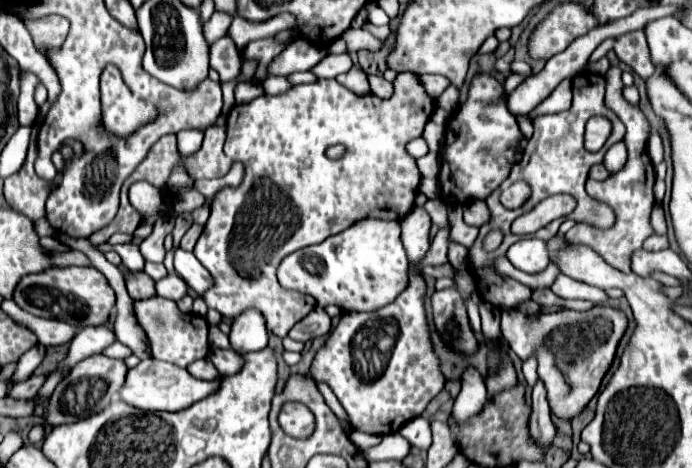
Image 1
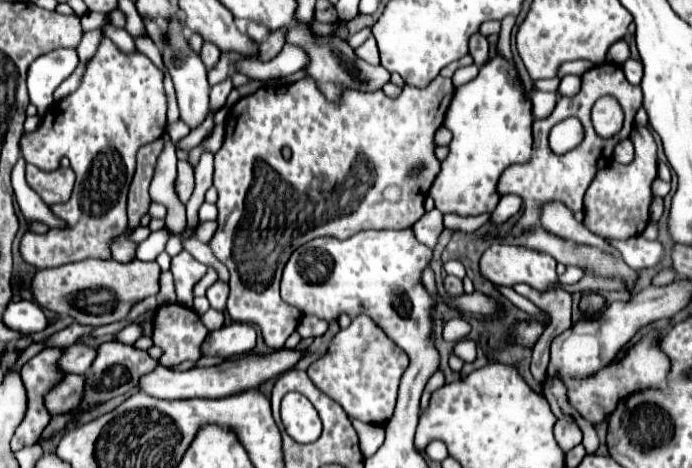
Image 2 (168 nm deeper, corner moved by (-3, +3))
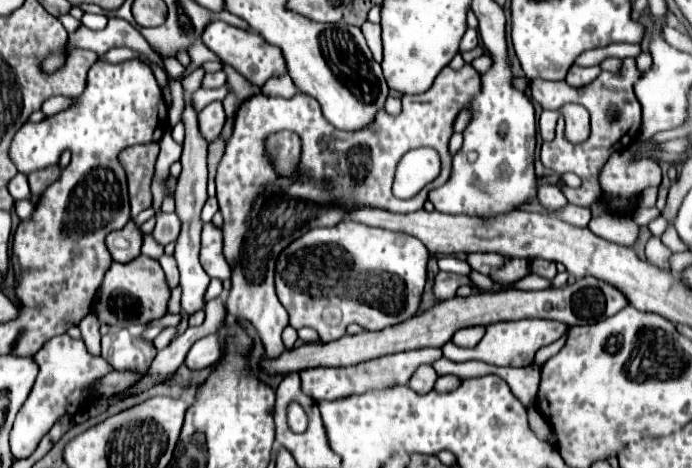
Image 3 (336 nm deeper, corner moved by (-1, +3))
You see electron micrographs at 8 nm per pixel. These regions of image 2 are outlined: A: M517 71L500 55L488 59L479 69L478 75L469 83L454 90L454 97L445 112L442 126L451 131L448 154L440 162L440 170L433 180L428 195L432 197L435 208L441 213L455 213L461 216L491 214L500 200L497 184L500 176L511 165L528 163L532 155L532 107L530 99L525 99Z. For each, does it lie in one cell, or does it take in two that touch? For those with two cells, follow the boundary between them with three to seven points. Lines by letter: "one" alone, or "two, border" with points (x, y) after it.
A: one

